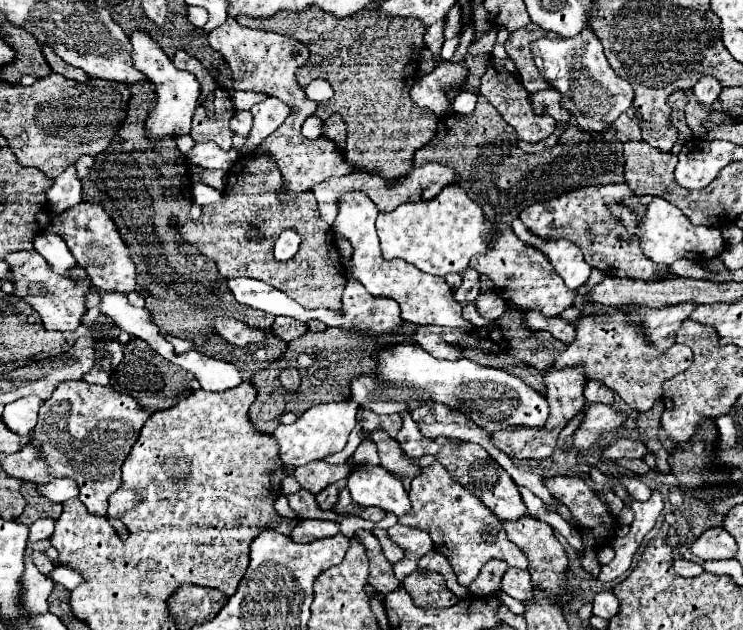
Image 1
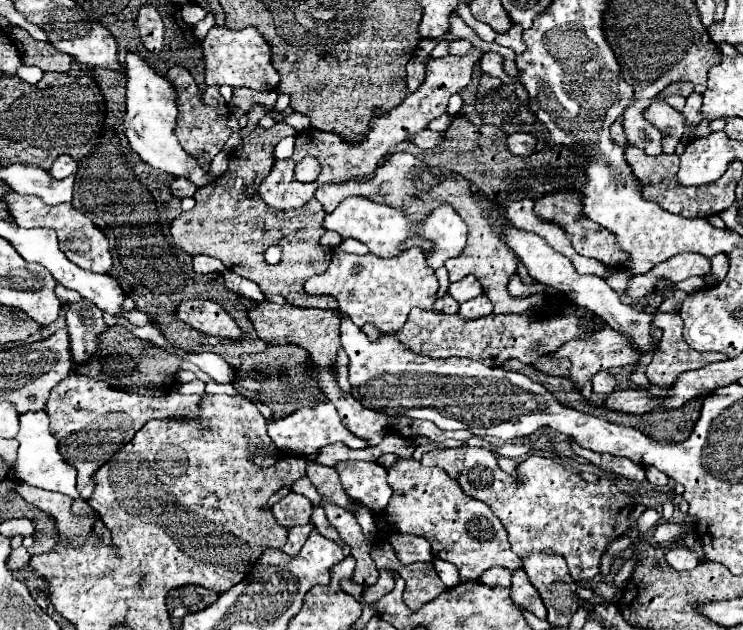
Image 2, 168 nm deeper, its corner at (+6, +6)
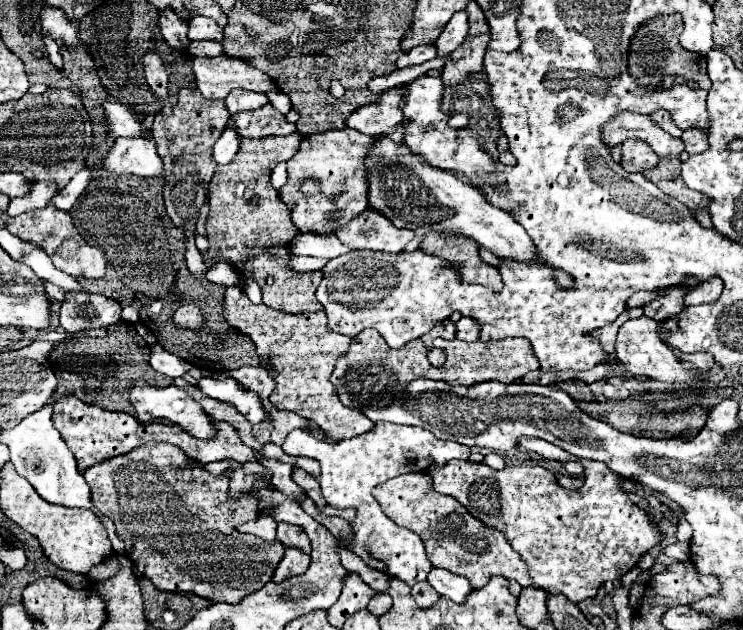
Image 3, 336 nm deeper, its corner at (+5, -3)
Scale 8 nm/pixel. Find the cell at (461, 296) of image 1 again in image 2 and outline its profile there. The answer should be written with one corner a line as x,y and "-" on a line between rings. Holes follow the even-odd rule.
444,295
442,299
438,299
436,303
434,303
434,309
436,311
442,311
442,313
458,313
458,307
460,307
460,303
456,303
450,295

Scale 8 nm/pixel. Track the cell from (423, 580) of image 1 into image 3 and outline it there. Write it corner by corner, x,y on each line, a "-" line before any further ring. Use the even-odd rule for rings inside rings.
427,580
425,582
417,582
411,588
411,596
413,596
413,600
417,602
419,608
429,608
439,600
439,592

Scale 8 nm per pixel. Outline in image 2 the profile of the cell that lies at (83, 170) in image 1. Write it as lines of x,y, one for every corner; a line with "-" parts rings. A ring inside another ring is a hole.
62,155
62,157
58,157
56,161
54,161
54,165
52,165
52,169
48,171
54,179
64,179
64,177
68,177
68,175
72,175
72,173
76,173
76,161
72,159
72,157
68,157
68,155

